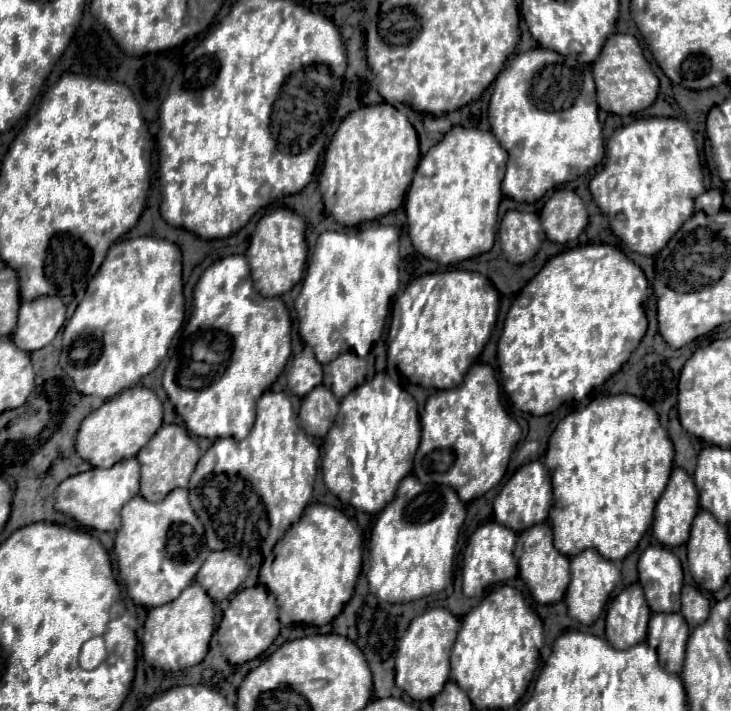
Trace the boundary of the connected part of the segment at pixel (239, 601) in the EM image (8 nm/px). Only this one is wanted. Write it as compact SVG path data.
M262 584L240 590L230 600L230 606L224 610L224 618L216 630L216 638L230 664L244 664L248 660L258 658L264 650L270 648L270 644L276 640L278 634L280 634L280 622L278 622L276 598Z

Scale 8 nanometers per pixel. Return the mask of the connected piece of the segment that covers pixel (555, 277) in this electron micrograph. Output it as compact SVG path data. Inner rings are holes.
M584 244L550 258L544 268L520 290L508 310L498 340L498 366L512 404L528 414L550 414L560 404L586 398L616 374L646 334L648 320L643 300L650 294L648 280L624 252L610 244Z

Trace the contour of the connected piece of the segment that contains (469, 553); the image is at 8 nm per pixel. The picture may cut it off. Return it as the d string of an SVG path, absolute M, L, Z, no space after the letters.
M486 522L476 528L464 550L464 568L462 568L464 596L468 598L482 596L488 586L510 580L518 574L518 564L514 560L514 544L516 544L516 532L508 530L506 526L500 526L498 522Z

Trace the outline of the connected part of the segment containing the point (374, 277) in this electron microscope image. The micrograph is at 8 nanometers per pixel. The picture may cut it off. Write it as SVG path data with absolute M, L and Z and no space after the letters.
M366 224L348 232L322 232L310 258L302 292L296 298L300 336L314 348L320 364L344 352L366 356L386 326L390 300L400 286L398 230Z

